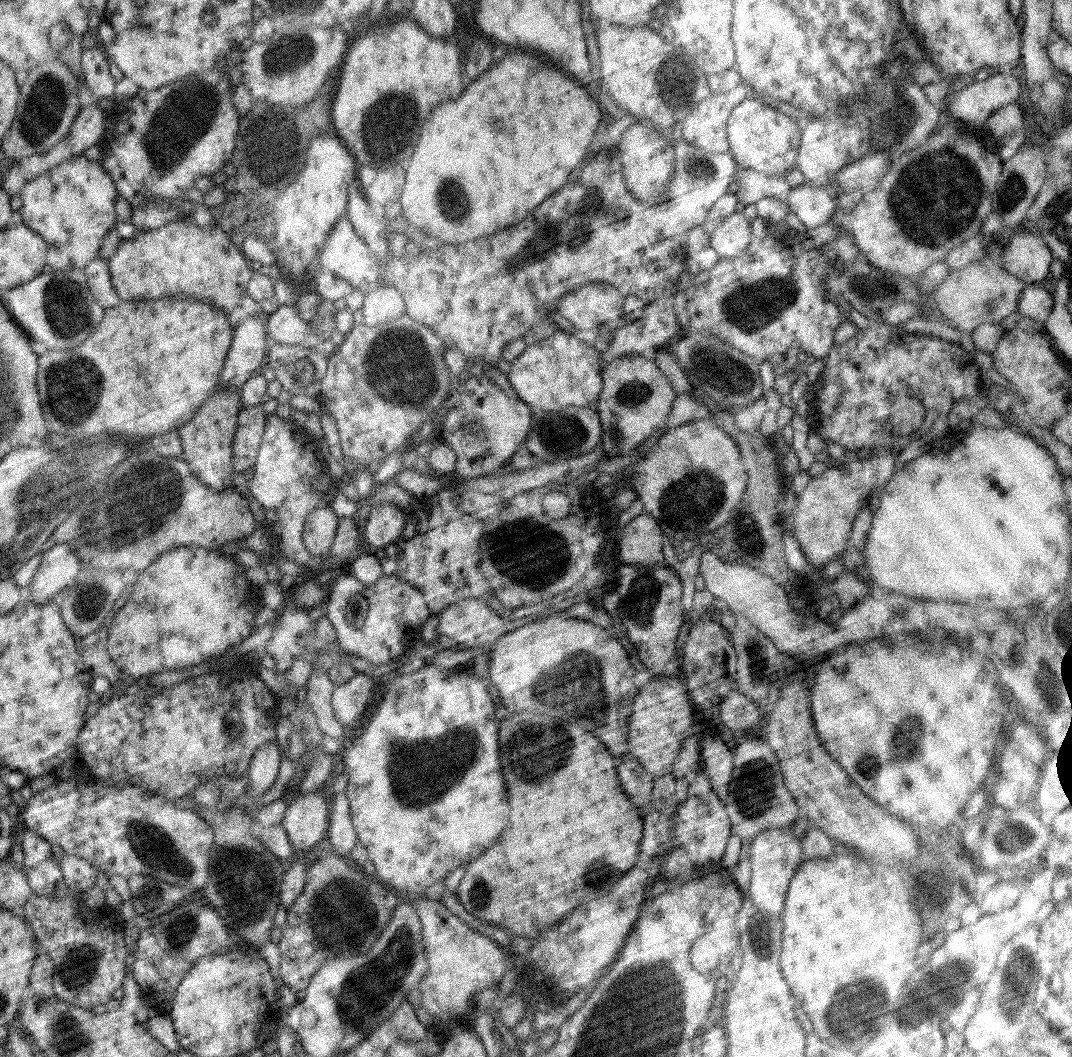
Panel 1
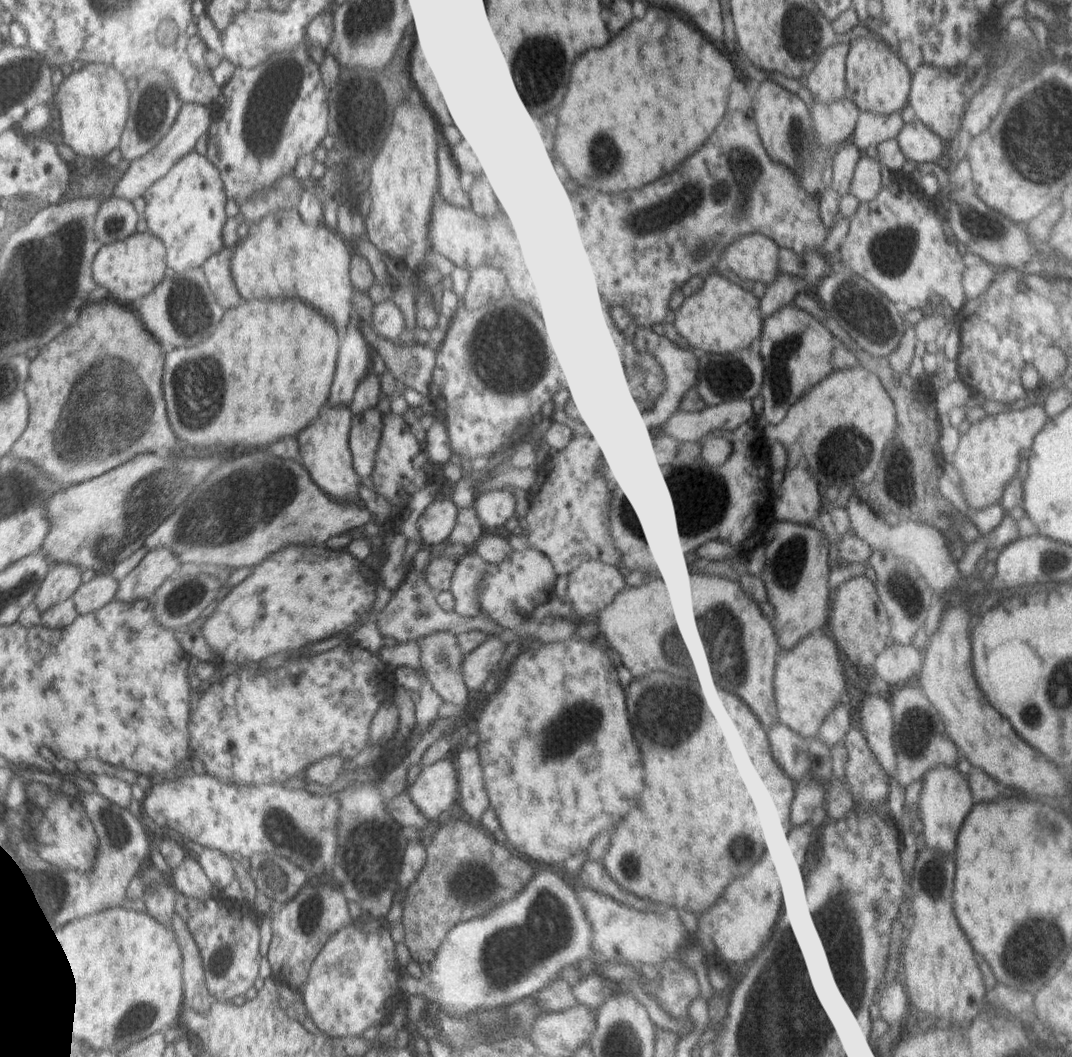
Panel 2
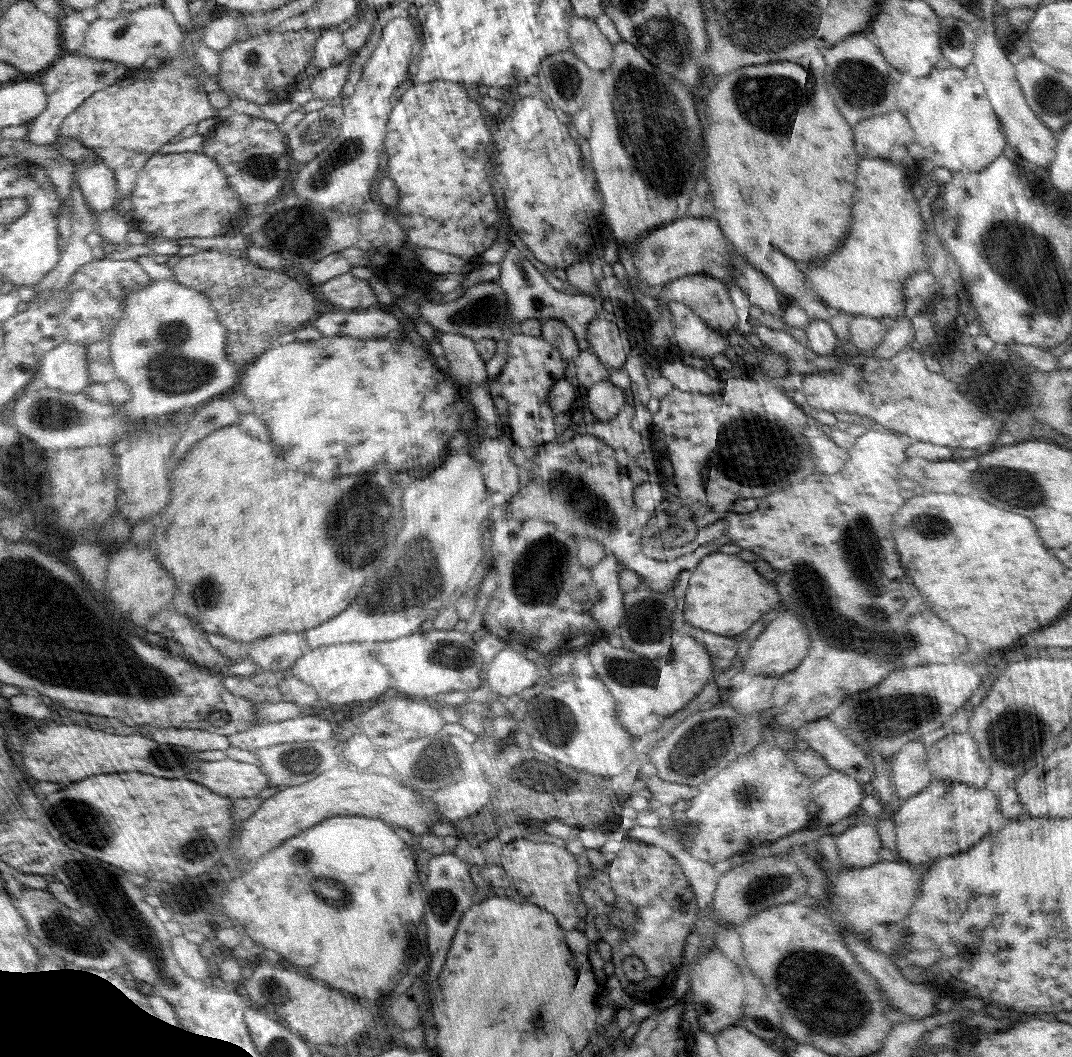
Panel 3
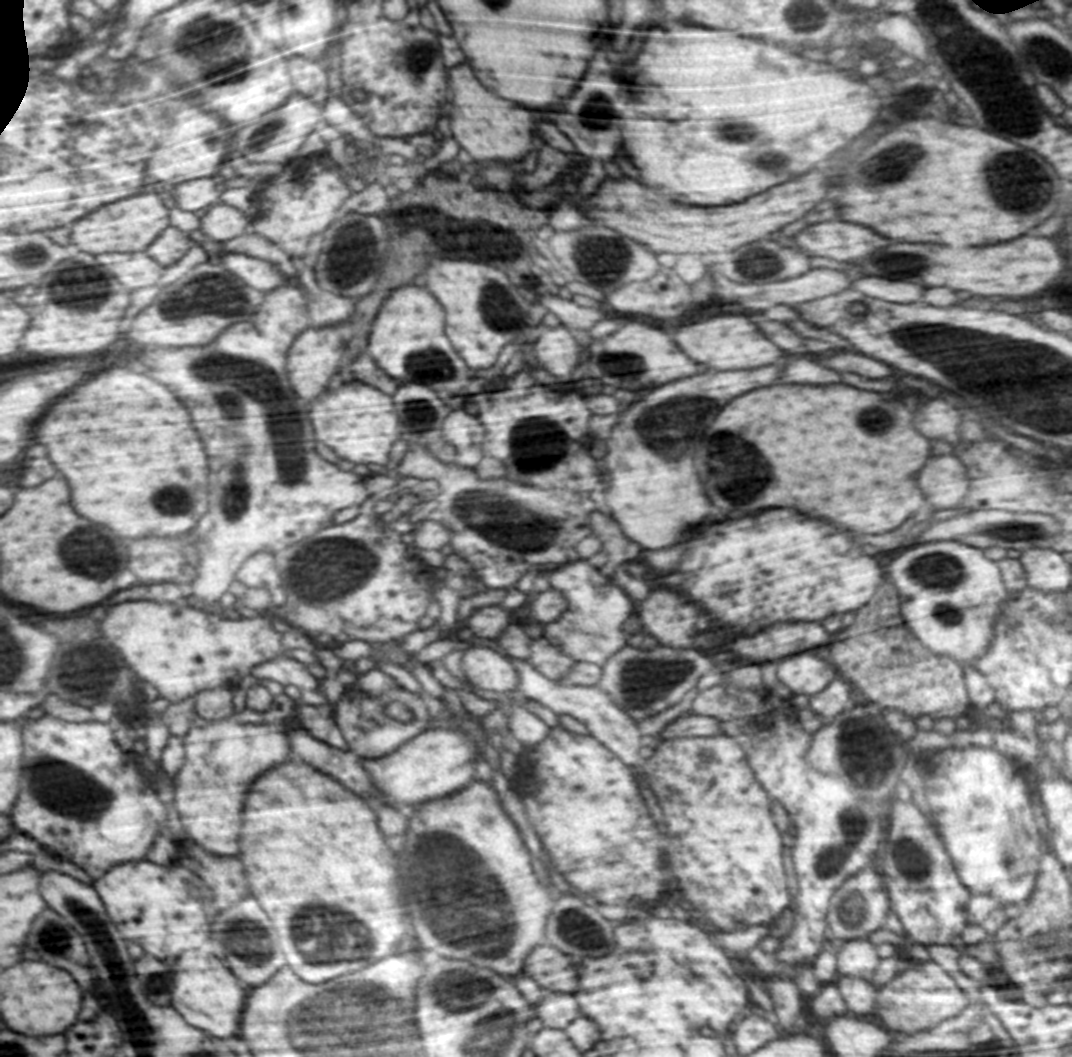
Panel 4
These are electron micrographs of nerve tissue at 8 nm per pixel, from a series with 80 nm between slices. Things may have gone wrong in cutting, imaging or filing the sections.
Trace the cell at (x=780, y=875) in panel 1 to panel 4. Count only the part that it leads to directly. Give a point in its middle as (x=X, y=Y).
(x=836, y=239)

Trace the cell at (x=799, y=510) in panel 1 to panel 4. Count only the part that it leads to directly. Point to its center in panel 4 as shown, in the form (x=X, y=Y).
(x=482, y=121)

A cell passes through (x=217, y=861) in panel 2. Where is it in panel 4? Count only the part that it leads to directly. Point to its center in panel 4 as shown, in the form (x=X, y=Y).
(x=860, y=958)

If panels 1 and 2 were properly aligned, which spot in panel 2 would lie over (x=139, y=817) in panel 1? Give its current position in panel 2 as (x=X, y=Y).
(x=257, y=797)

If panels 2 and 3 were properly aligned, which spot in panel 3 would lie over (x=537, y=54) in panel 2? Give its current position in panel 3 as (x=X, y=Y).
(x=1036, y=486)

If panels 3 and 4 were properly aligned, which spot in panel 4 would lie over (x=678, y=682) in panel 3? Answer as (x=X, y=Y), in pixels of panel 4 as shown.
(x=390, y=332)

